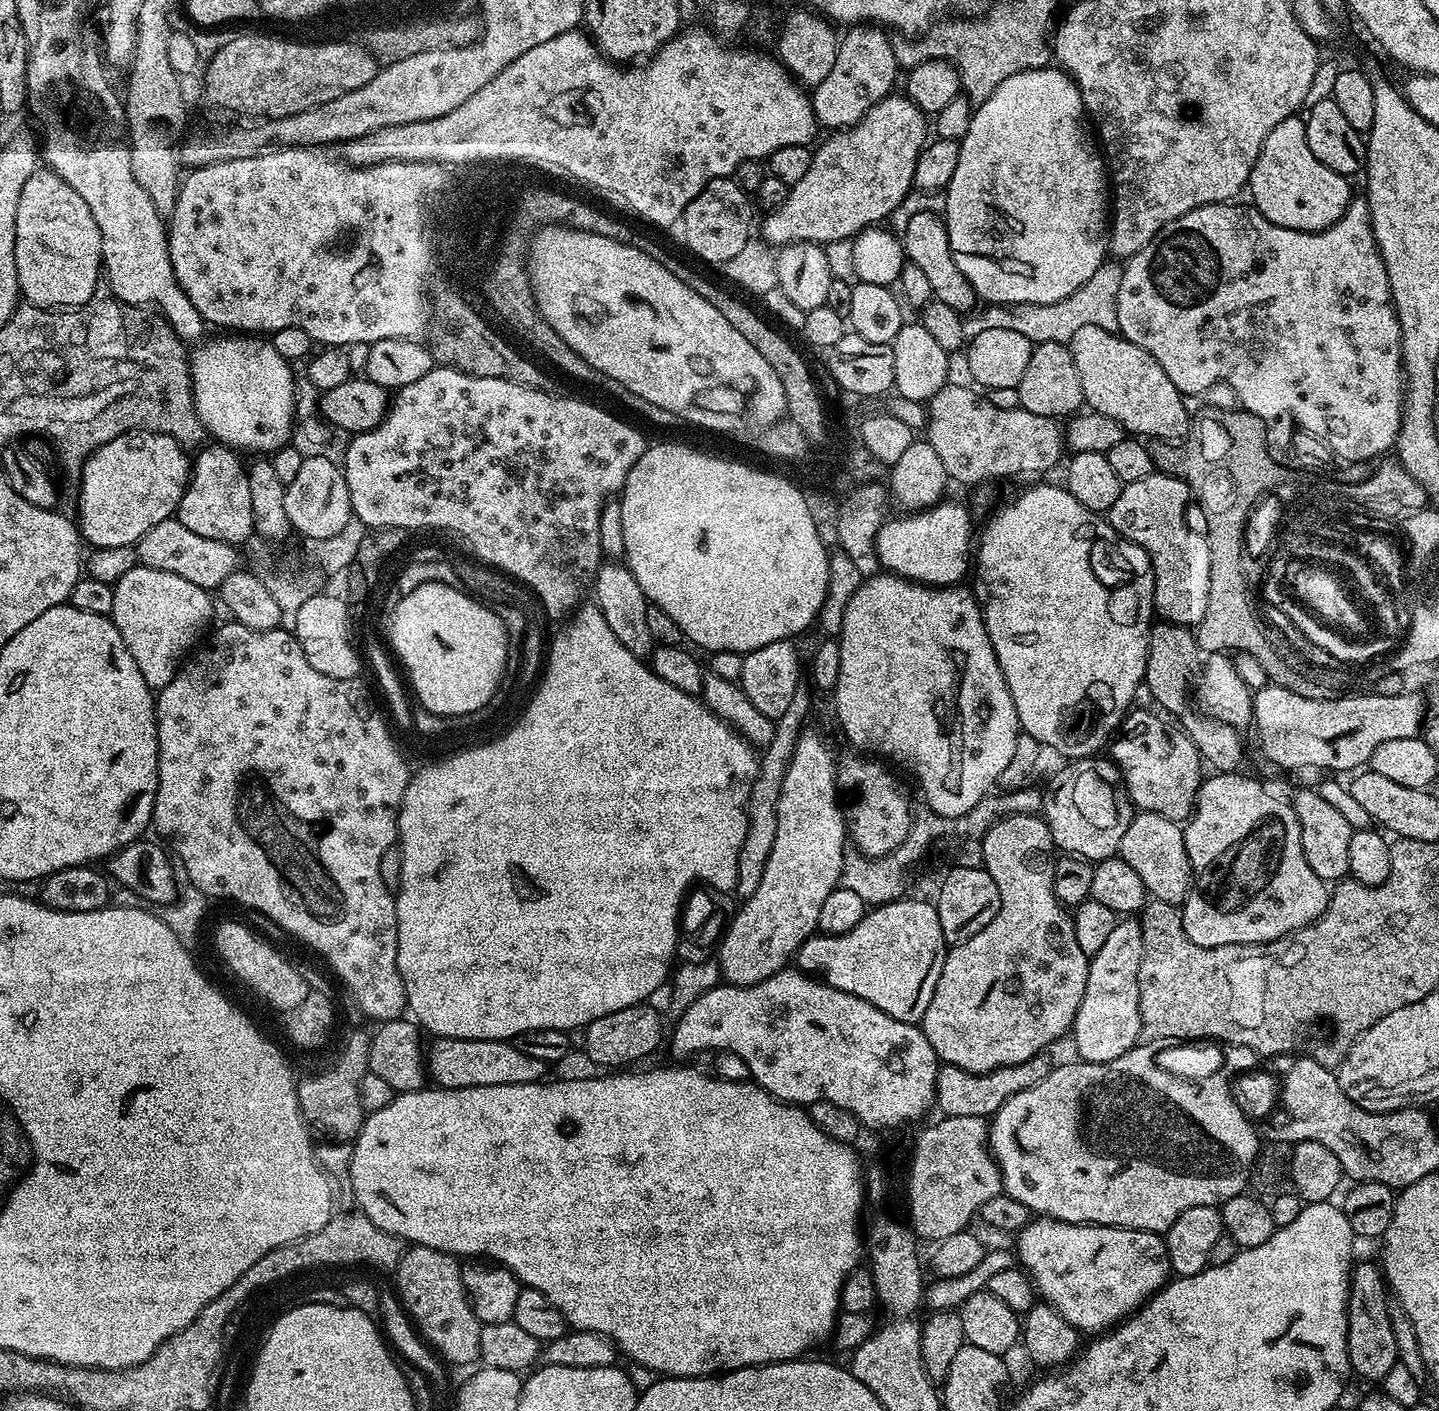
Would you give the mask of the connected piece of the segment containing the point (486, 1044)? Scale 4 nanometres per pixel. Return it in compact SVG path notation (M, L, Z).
M441 1036L431 1041L426 1052L426 1072L433 1085L441 1088L470 1086L514 1086L538 1084L545 1079L546 1065L530 1054L522 1054L510 1040L467 1040Z

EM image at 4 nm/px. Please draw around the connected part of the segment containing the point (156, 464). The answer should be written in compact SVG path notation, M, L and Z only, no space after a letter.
M127 432L102 447L97 448L84 462L84 470L78 477L80 483L80 520L78 527L85 541L92 548L113 548L114 546L135 546L158 522L175 517L182 494L188 485L190 456L174 438L161 432Z

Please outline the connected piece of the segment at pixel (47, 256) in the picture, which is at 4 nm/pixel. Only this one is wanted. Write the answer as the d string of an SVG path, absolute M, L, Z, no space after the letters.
M49 168L37 169L19 195L15 269L21 297L36 308L70 310L88 304L102 276L102 234L82 196Z

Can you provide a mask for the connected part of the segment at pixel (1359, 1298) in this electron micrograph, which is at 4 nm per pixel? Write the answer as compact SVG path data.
M1357 1263L1348 1283L1348 1362L1353 1373L1364 1380L1383 1381L1386 1370L1397 1363L1393 1327L1387 1302L1390 1290L1384 1273L1372 1264Z

